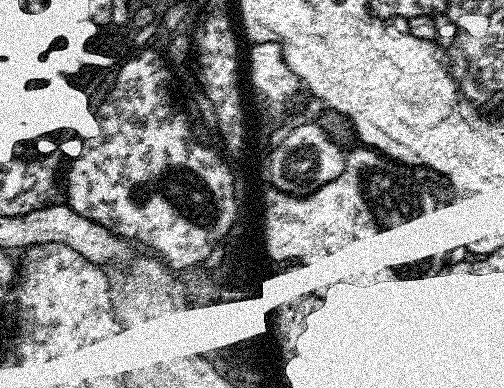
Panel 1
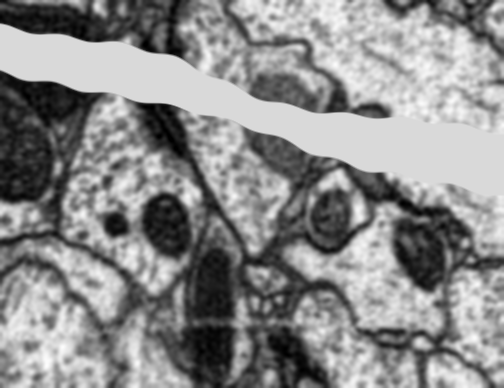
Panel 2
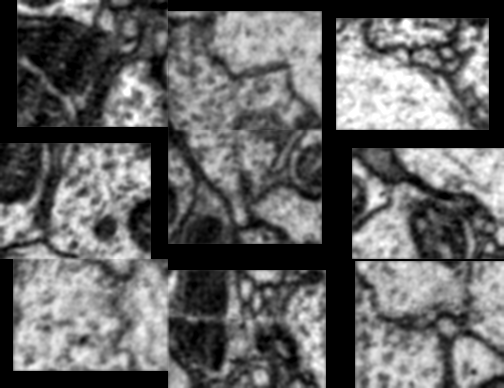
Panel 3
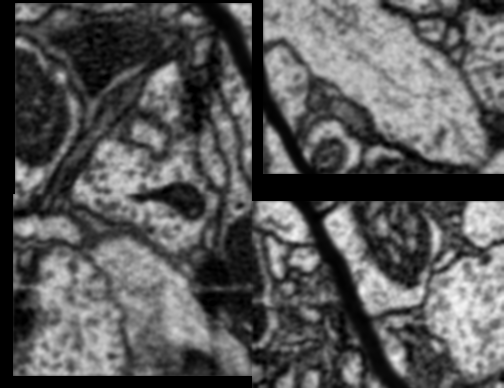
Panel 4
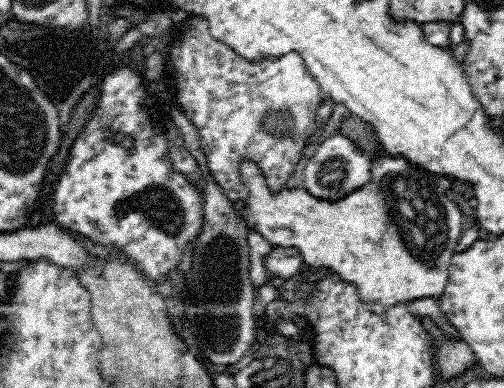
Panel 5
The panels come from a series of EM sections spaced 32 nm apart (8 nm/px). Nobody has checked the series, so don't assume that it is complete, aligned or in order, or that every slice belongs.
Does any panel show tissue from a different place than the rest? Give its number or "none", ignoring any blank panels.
none

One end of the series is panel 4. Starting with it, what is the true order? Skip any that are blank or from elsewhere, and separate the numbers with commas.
4, 5, 1, 3, 2

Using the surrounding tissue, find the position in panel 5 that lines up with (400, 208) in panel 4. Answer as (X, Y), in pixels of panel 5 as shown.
(418, 190)

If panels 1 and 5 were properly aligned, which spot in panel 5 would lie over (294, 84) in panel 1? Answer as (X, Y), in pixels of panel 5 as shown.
(318, 96)

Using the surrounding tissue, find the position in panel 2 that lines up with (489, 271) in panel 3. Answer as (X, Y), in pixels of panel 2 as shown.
(466, 295)

